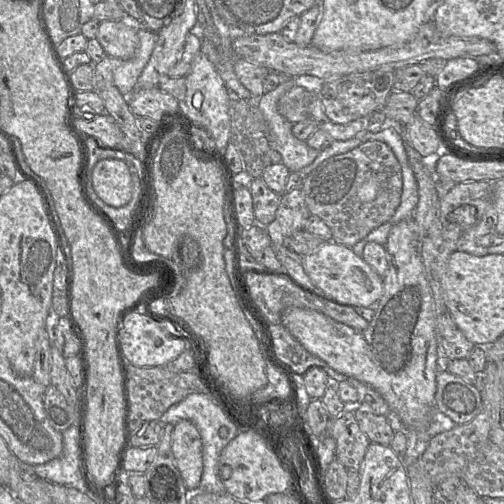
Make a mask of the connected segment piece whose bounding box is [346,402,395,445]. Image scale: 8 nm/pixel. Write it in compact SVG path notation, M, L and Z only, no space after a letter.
M359 402L346 405L347 410L354 410L359 427L370 442L382 445L391 443L395 431L385 415L377 415L368 405Z

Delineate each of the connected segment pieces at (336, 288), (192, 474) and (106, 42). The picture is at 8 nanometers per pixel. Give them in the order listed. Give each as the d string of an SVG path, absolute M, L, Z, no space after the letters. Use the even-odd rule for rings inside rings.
M325 241L313 252L302 256L303 267L317 289L339 303L353 307L375 305L383 295L383 279L352 247Z
M189 420L173 426L172 451L176 466L189 491L197 491L203 472L202 439Z
M121 20L100 22L96 39L107 56L122 61L131 59L138 48L137 31Z

